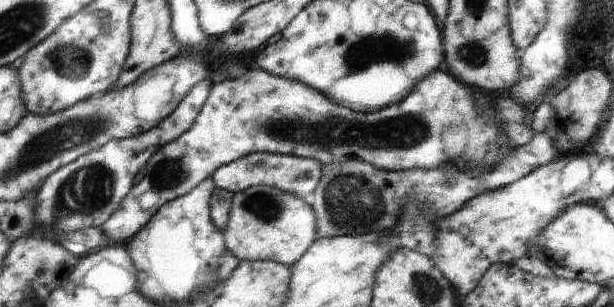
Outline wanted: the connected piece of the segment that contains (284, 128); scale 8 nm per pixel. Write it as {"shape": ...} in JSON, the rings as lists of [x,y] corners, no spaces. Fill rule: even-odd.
{"shape":[[[252,67],[240,74],[240,78],[231,78],[216,83],[210,90],[206,104],[194,124],[176,140],[166,143],[146,162],[142,180],[133,186],[132,192],[121,202],[120,208],[112,217],[100,225],[102,232],[117,244],[127,243],[156,216],[158,209],[176,197],[188,194],[206,178],[213,178],[221,166],[239,158],[257,152],[280,153],[309,158],[324,164],[340,164],[350,160],[362,160],[377,167],[378,170],[430,170],[436,166],[456,166],[478,176],[484,168],[494,166],[504,156],[512,154],[511,146],[504,144],[504,132],[494,124],[494,109],[481,109],[476,104],[476,95],[454,79],[446,69],[434,70],[428,77],[418,82],[417,88],[402,102],[387,106],[376,112],[362,113],[334,102],[314,86],[302,82],[274,76],[262,68]]]}

